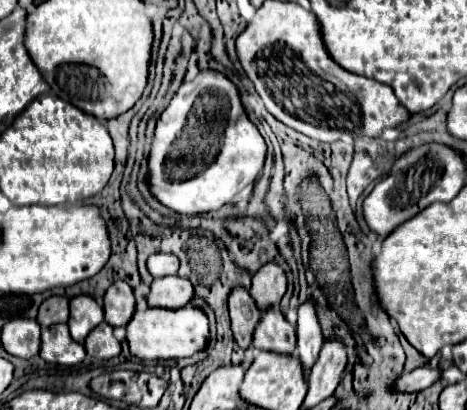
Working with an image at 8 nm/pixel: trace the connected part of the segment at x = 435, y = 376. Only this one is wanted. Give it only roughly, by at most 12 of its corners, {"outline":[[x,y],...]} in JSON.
{"outline":[[418,368],[398,378],[396,390],[420,392],[442,378],[440,368]]}

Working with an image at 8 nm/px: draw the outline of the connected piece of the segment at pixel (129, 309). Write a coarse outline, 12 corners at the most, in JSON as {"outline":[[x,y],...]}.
{"outline":[[118,280],[104,296],[106,322],[126,326],[134,314],[132,288]]}

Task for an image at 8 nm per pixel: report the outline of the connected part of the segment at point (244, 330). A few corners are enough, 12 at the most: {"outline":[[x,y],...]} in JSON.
{"outline":[[234,288],[230,306],[234,340],[242,350],[262,318],[246,288]]}

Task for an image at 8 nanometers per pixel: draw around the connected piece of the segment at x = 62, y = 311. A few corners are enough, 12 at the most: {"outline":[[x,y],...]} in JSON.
{"outline":[[50,296],[40,304],[38,322],[52,326],[66,322],[70,300]]}

